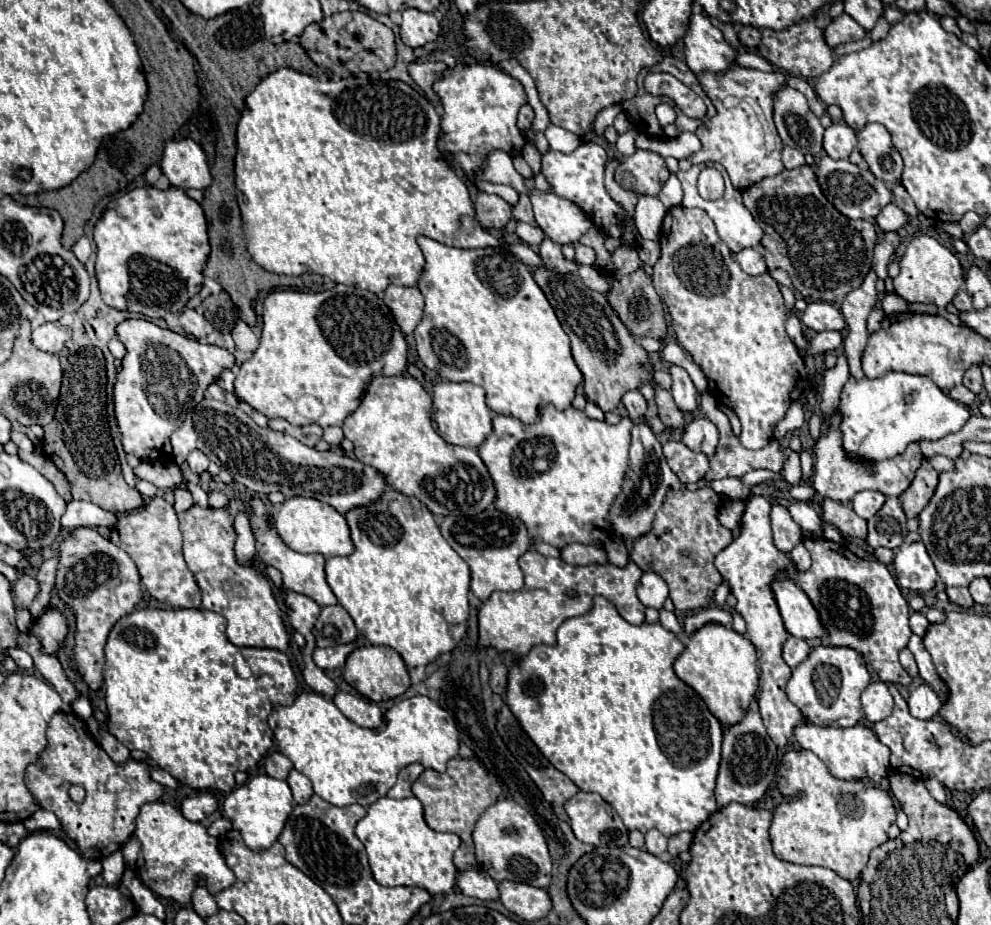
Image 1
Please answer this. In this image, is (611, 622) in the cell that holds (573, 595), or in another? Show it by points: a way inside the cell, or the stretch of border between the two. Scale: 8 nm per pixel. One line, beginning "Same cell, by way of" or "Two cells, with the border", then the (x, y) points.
Two cells, with the border (557, 632), (564, 621), (588, 613), (593, 607), (594, 597), (598, 595), (605, 597), (616, 607), (618, 613), (628, 623), (641, 625), (645, 622)

